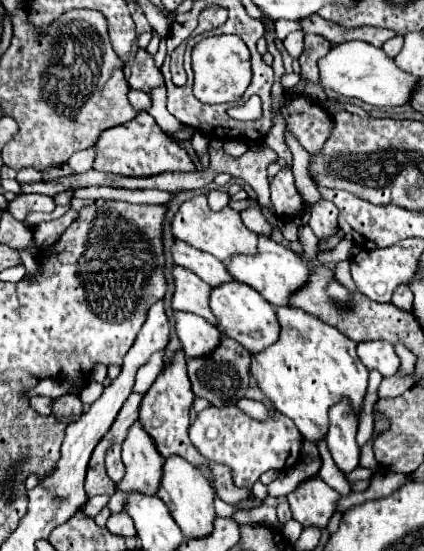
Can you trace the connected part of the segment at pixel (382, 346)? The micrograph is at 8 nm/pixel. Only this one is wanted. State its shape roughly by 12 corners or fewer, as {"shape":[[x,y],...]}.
{"shape":[[366,341],[358,355],[366,369],[392,377],[400,359],[392,343]]}

